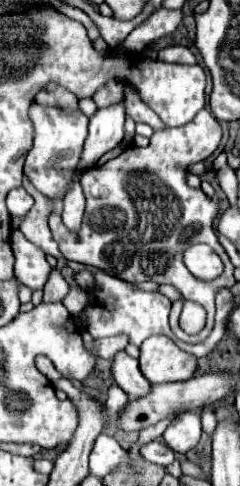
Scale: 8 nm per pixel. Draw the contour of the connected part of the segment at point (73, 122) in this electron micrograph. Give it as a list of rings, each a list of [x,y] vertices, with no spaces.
[[[38,103],[30,107],[28,117],[34,125],[34,141],[30,151],[26,153],[24,173],[46,197],[62,197],[66,185],[70,183],[70,173],[74,173],[74,169],[78,167],[78,157],[82,155],[82,145],[88,133],[88,117],[80,109],[78,113],[74,113],[70,109],[54,109]]]

